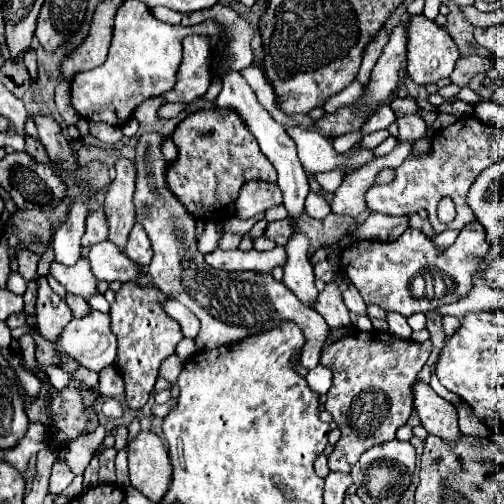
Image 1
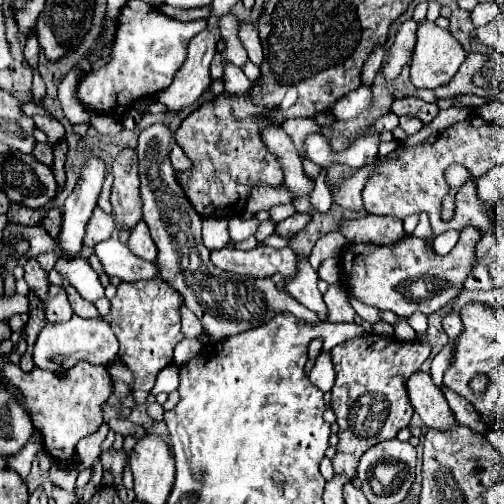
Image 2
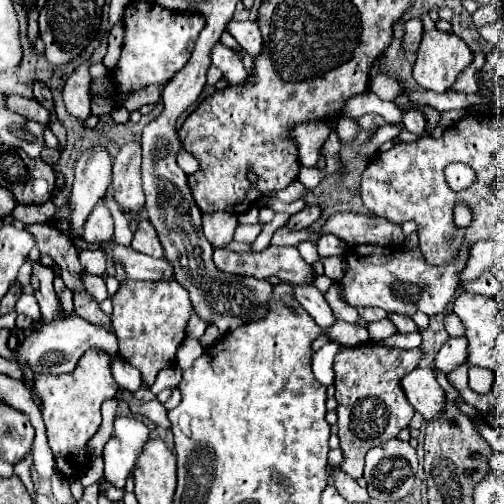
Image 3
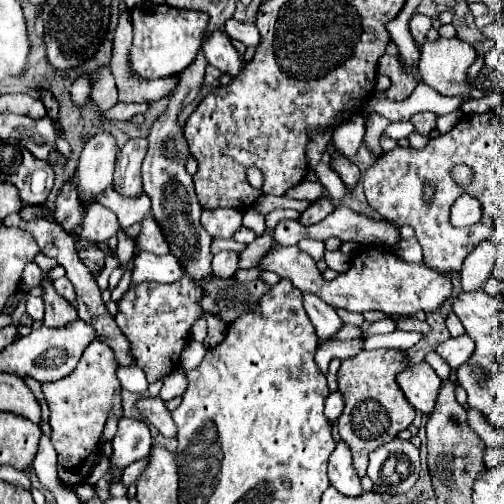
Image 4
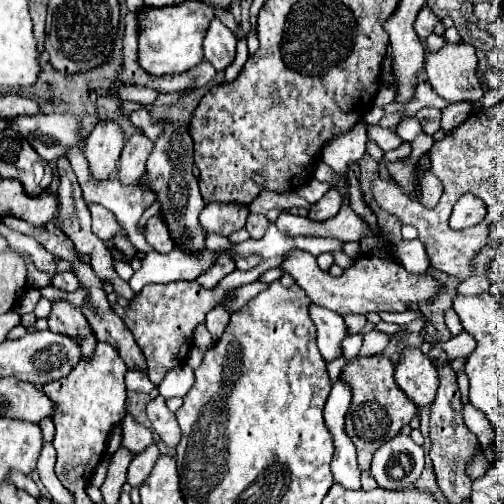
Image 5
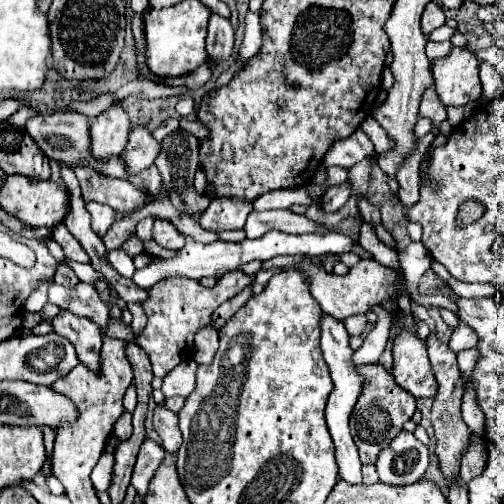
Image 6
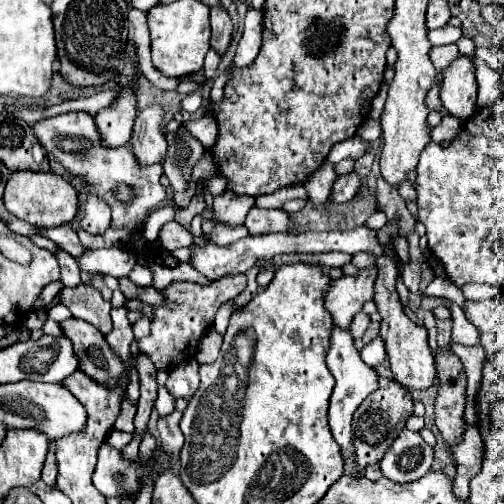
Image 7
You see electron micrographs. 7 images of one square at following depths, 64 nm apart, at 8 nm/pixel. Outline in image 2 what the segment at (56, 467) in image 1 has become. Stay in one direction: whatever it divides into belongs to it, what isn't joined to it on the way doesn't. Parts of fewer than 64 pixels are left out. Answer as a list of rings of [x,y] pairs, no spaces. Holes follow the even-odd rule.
[[[55,463],[50,472],[48,472],[50,480],[54,486],[66,490],[66,492],[74,492],[76,490],[76,479],[78,472],[73,468],[68,468],[68,466]]]

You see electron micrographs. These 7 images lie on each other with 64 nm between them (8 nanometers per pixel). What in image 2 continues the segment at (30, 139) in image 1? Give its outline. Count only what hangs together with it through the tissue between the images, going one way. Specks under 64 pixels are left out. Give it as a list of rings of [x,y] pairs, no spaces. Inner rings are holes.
[[[36,144],[36,148],[34,148],[34,152],[32,152],[32,156],[36,158],[36,160],[40,160],[42,164],[52,164],[52,160],[54,160],[54,154],[52,154],[52,148],[48,146],[48,144]]]

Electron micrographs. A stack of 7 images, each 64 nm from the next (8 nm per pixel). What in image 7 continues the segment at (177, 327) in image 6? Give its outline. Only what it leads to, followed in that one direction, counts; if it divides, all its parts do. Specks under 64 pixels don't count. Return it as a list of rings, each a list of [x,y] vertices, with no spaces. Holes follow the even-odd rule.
[[[224,276],[214,280],[210,286],[200,286],[194,282],[172,282],[164,288],[164,296],[168,296],[168,304],[160,304],[160,308],[152,308],[152,332],[138,342],[140,352],[148,354],[156,366],[156,370],[172,370],[174,366],[192,360],[198,350],[200,336],[214,324],[216,310],[228,300],[236,298],[246,288],[246,276]]]

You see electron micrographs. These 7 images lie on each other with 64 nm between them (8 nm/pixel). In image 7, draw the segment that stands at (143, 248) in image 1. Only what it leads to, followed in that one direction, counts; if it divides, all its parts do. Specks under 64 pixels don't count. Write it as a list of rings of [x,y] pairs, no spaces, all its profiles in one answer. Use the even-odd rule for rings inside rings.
[[[166,222],[160,228],[158,242],[164,250],[176,250],[176,248],[186,248],[192,244],[192,236],[178,224],[178,222]]]

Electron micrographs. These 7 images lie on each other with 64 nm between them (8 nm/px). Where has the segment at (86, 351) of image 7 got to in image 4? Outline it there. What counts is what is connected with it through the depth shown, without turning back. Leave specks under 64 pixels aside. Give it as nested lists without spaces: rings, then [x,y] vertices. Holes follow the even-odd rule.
[[[44,274],[42,278],[42,290],[44,290],[44,326],[64,326],[72,320],[76,320],[76,308],[70,306],[58,292],[52,288],[52,280]]]

